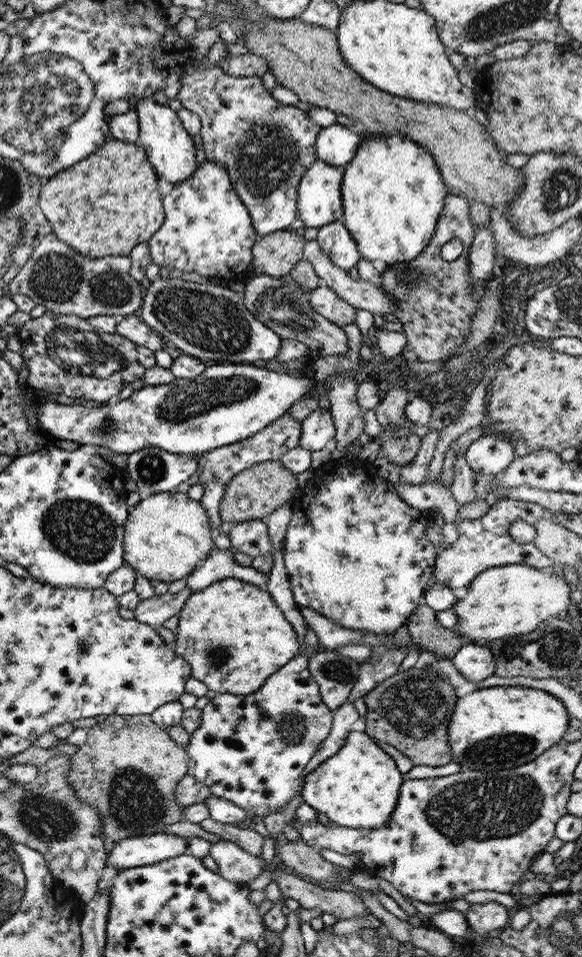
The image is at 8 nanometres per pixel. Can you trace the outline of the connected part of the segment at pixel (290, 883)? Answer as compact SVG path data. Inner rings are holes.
M284 867L282 871L271 872L271 876L280 893L287 898L296 899L301 909L316 908L323 914L333 914L338 920L369 913L360 897L351 891L314 886L299 879L296 874Z

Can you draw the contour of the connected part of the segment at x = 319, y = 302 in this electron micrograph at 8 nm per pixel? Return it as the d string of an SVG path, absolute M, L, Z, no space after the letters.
M324 285L308 291L308 303L315 312L341 329L355 320L354 308L337 299L337 295Z

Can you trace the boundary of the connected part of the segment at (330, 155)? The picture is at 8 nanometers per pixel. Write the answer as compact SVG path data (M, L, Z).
M337 123L321 127L315 137L316 159L334 167L345 166L359 148L362 138L363 132L359 127Z

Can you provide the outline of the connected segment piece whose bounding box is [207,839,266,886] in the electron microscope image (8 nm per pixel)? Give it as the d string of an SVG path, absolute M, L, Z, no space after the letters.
M221 839L208 845L207 849L221 876L232 883L246 886L259 876L266 865L263 859L245 852L228 840Z

